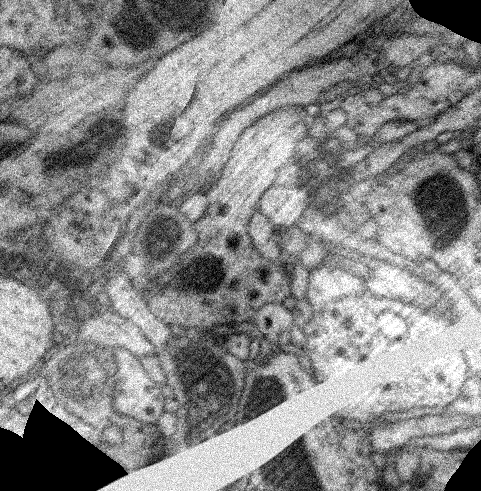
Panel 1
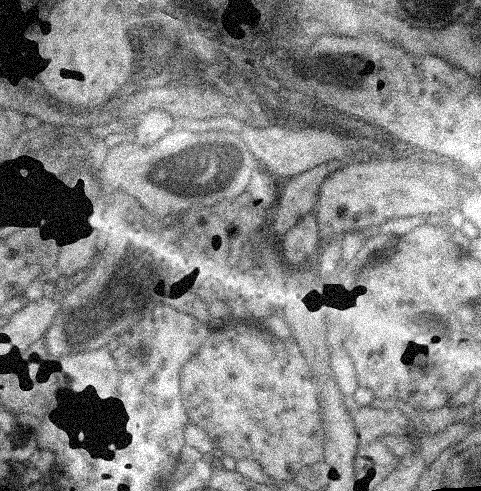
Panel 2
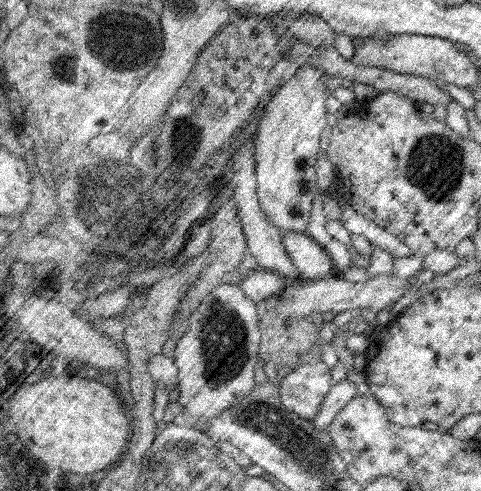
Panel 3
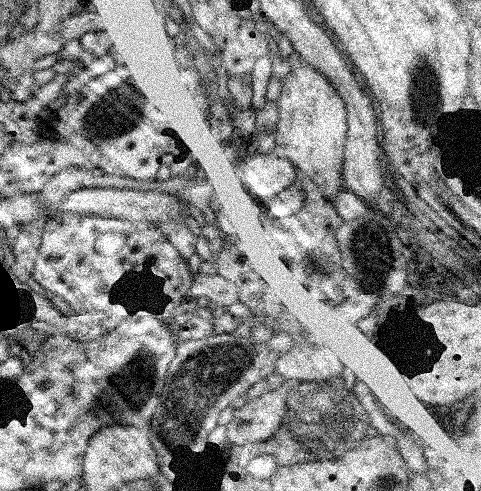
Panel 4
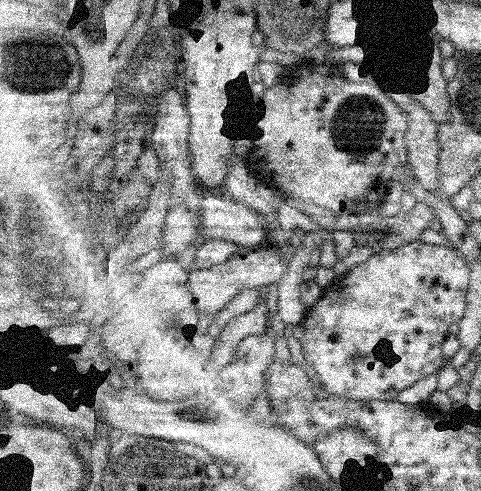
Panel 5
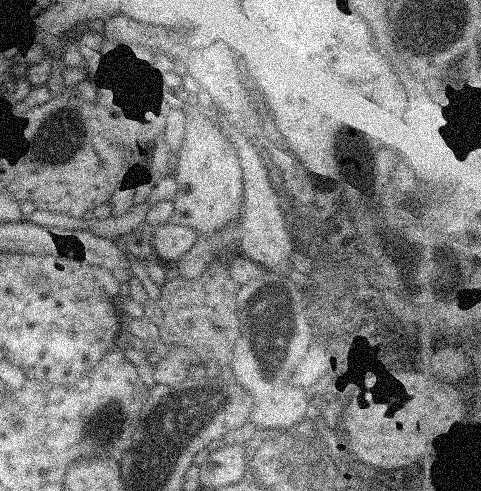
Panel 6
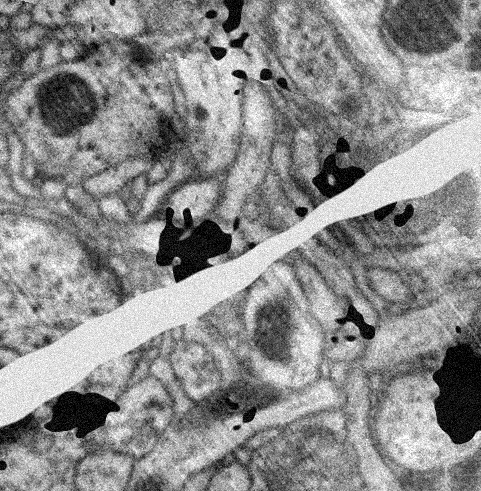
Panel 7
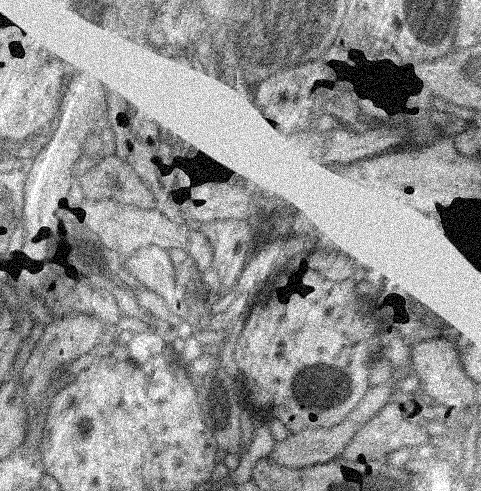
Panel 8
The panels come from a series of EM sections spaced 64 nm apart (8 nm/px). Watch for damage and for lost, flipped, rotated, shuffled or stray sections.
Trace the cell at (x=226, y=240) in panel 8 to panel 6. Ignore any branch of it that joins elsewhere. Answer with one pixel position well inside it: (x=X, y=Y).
(x=168, y=240)

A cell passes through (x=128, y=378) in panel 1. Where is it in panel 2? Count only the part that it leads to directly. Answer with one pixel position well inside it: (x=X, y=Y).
(x=78, y=247)

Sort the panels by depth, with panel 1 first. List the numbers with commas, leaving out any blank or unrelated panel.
1, 4, 6, 2, 3, 7, 5, 8

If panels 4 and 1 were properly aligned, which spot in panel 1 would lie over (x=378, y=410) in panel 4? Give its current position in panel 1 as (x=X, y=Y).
(x=21, y=382)

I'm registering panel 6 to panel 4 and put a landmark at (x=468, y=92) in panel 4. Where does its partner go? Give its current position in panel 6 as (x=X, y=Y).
(x=404, y=166)

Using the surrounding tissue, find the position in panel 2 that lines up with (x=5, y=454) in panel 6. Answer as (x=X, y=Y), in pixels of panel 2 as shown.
(x=130, y=458)

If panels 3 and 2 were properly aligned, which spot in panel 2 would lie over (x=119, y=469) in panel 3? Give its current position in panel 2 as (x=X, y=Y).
(x=50, y=104)

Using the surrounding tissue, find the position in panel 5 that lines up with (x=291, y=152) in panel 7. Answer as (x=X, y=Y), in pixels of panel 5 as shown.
(x=139, y=174)

